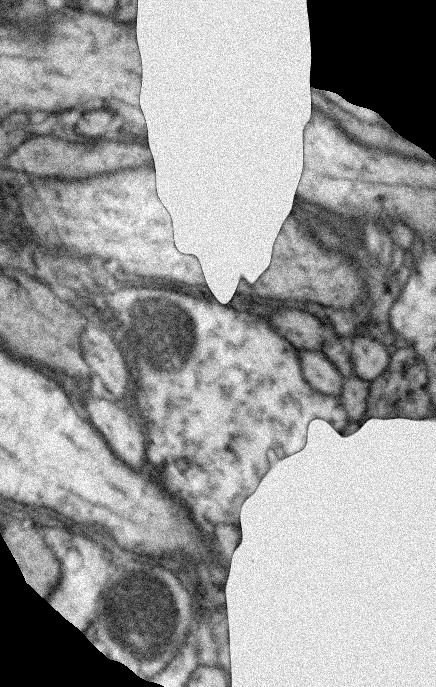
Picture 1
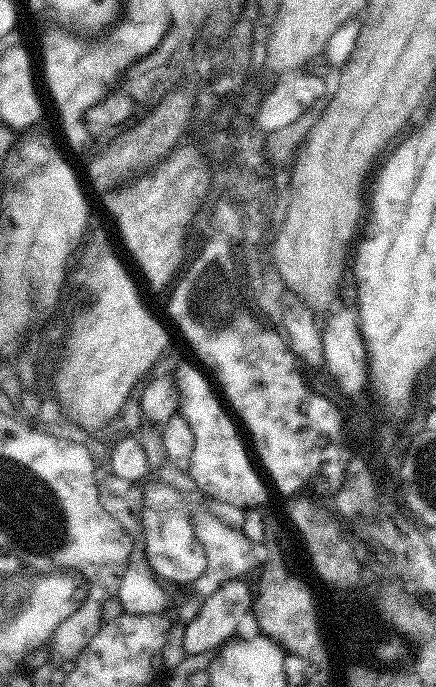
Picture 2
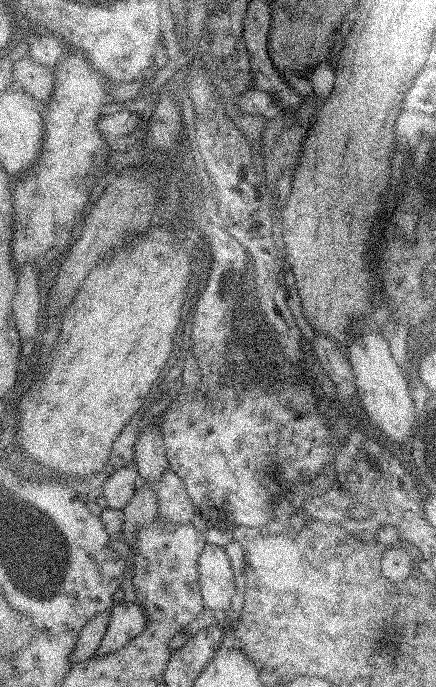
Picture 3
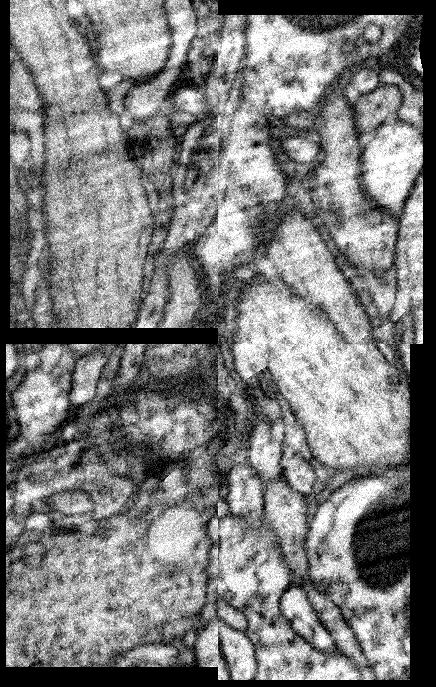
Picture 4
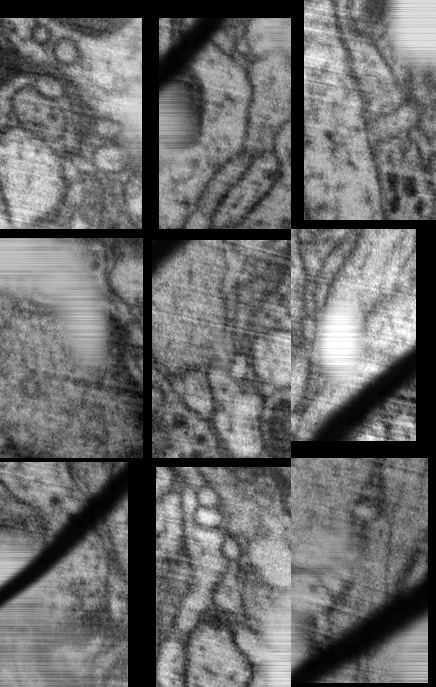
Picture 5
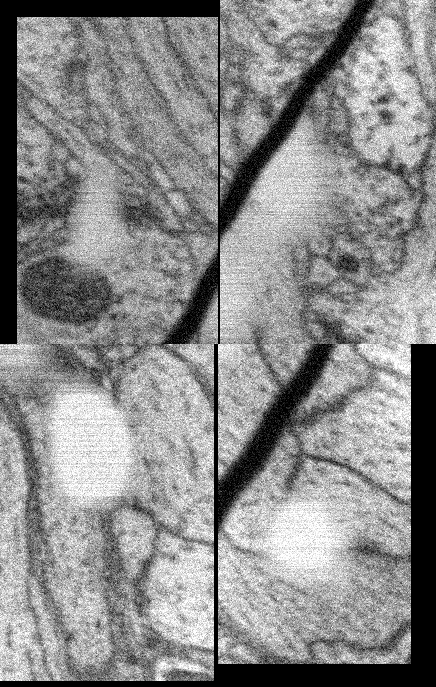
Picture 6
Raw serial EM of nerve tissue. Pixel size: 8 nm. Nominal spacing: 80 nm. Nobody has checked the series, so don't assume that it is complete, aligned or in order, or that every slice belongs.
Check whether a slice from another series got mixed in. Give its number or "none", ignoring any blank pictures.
6

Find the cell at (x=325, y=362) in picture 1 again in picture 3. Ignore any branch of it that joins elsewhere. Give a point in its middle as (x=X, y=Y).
(x=174, y=508)

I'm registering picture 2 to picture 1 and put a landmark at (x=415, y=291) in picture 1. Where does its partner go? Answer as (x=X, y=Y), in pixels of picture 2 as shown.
(x=51, y=446)

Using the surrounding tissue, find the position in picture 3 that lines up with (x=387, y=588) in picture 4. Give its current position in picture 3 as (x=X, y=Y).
(x=32, y=606)

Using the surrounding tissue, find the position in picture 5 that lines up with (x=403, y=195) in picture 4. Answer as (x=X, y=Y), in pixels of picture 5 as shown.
(x=11, y=195)

